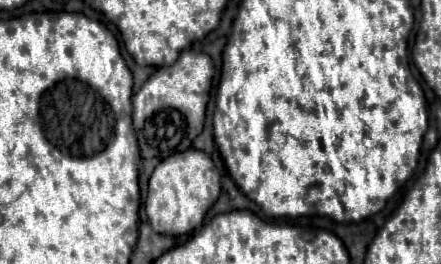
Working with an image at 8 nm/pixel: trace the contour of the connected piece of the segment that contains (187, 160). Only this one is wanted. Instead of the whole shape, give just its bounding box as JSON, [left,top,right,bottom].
[145,148,220,234]

